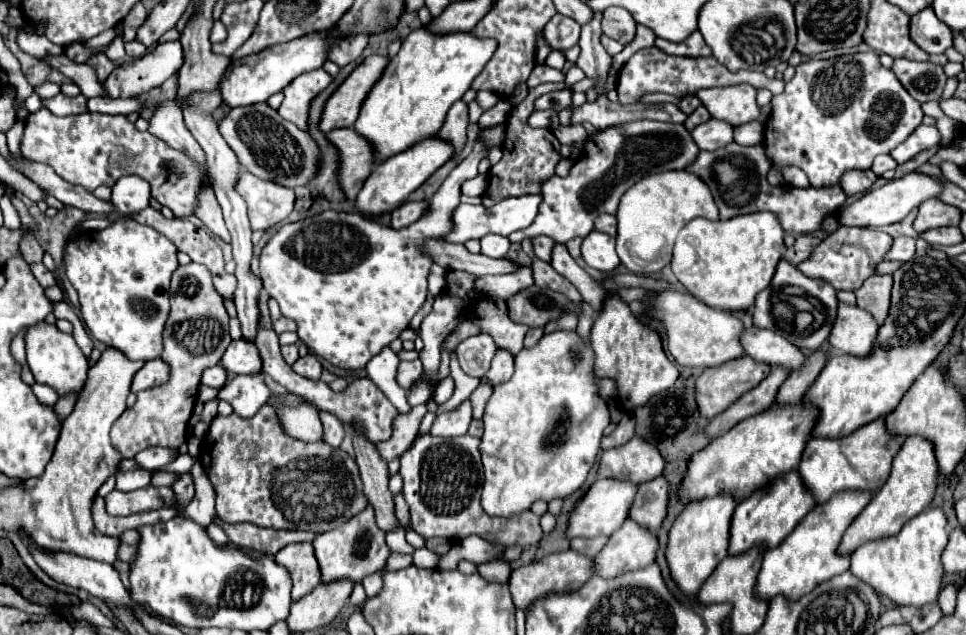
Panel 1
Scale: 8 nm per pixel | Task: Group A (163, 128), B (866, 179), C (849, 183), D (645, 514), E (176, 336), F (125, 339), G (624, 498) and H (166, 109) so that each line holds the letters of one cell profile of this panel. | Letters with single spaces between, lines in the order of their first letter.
A H
B C
D
E
F
G

